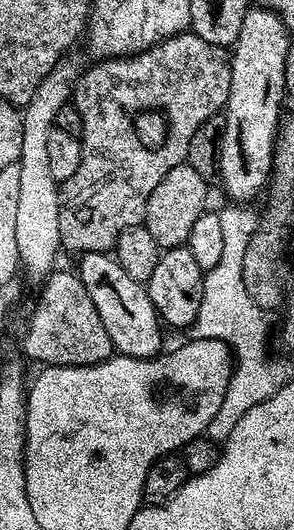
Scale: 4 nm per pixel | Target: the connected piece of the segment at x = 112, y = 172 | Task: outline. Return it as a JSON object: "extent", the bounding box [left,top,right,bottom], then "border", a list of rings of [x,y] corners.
{"extent":[59,31,231,255],"border":[[[192,31],[177,33],[174,37],[163,39],[157,45],[152,45],[150,49],[144,49],[141,53],[132,57],[111,57],[98,60],[98,65],[90,67],[86,73],[82,72],[75,82],[75,88],[71,93],[72,104],[76,105],[79,115],[82,116],[81,142],[81,162],[79,171],[71,175],[69,181],[64,182],[60,190],[59,199],[59,235],[61,236],[61,249],[64,252],[80,255],[82,253],[109,253],[114,248],[123,231],[127,227],[135,227],[145,220],[145,200],[151,195],[155,187],[159,187],[159,179],[171,171],[171,167],[179,167],[186,164],[189,155],[189,144],[191,135],[207,119],[218,116],[224,110],[227,103],[227,95],[231,91],[231,67],[229,66],[230,54],[224,45],[212,45],[207,43],[207,39],[199,39]]]}

